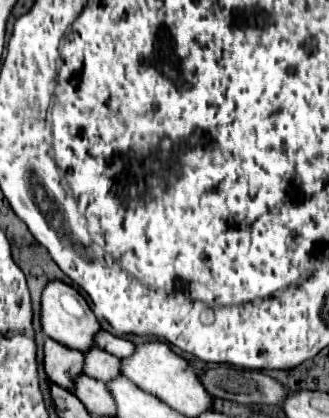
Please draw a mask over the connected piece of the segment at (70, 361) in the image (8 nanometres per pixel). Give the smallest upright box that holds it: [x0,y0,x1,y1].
[44,340,82,390]

